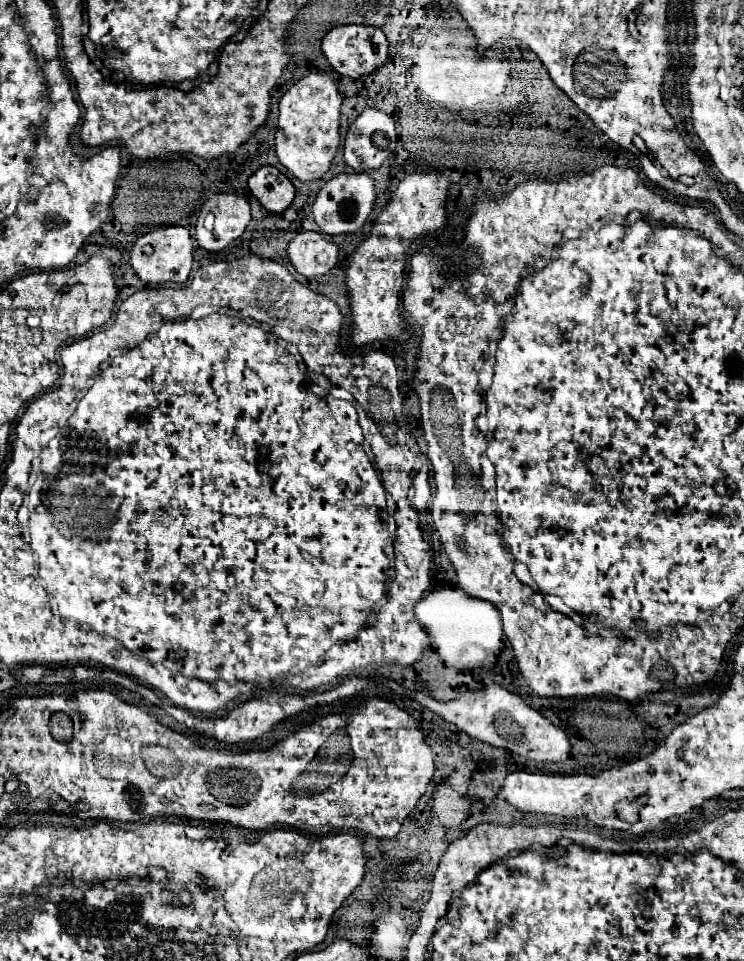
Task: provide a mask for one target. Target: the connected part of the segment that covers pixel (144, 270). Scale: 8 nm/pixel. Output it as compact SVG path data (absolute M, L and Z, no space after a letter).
M180 225L156 227L134 243L130 251L130 265L134 273L148 285L186 283L192 269L192 251L194 251L194 243L186 227L180 227Z

